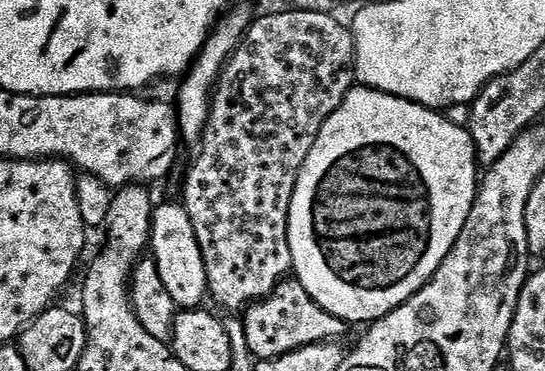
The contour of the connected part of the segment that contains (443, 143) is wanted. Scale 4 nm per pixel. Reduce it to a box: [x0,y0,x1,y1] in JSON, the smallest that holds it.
[287,85,477,325]

